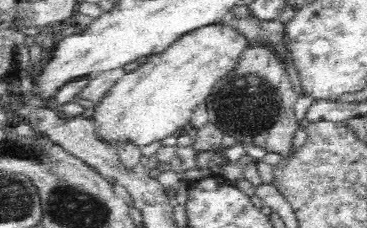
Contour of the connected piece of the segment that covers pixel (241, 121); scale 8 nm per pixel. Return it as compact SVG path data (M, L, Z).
M249 43L234 71L214 85L204 104L208 110L209 123L216 125L224 135L234 137L240 143L254 141L253 145L258 145L267 152L278 153L280 157L286 159L292 158L297 151L294 149L294 136L300 117L294 115L296 101L300 101L300 95L292 89L292 81L277 57L265 45Z

